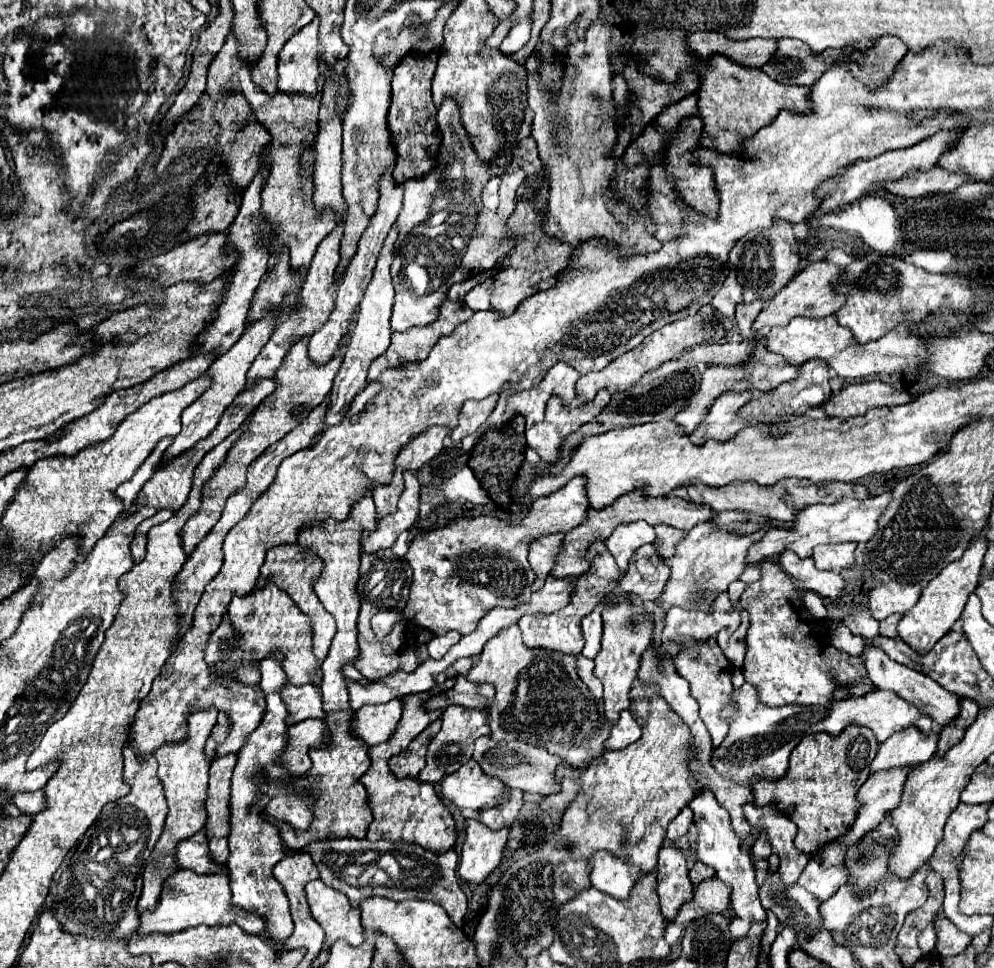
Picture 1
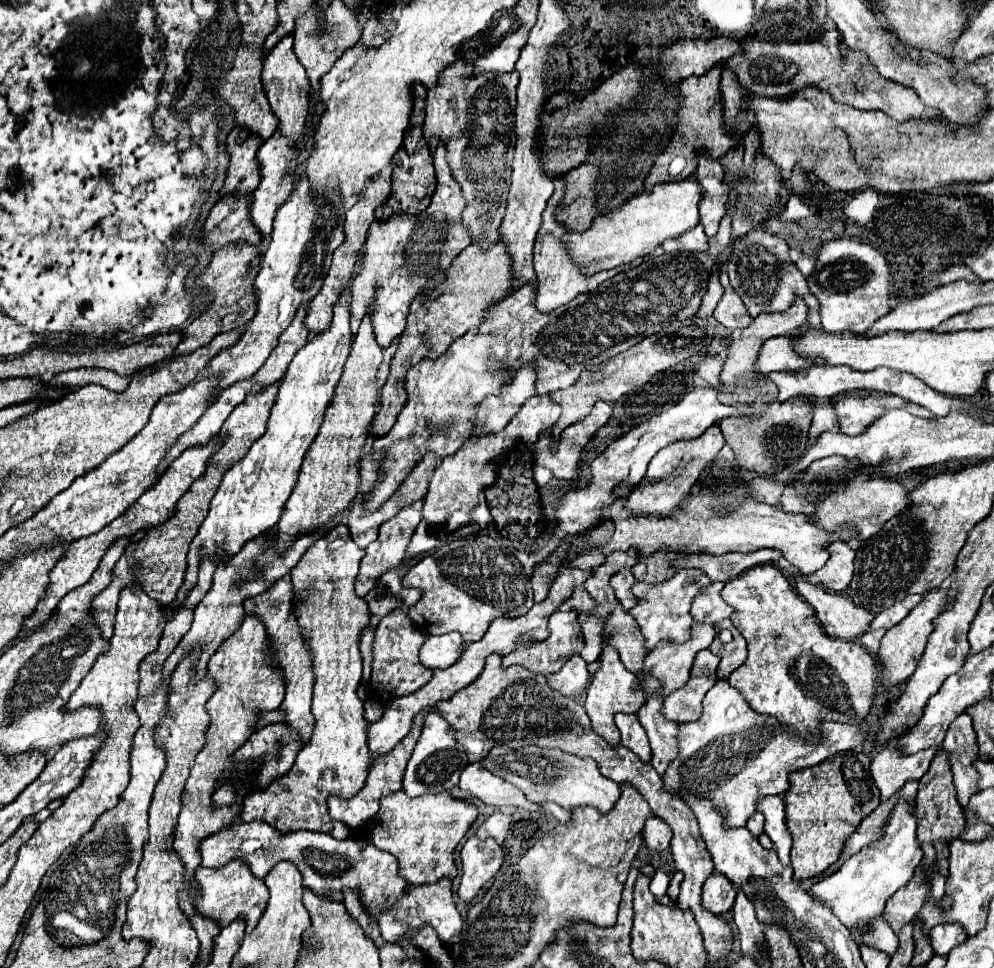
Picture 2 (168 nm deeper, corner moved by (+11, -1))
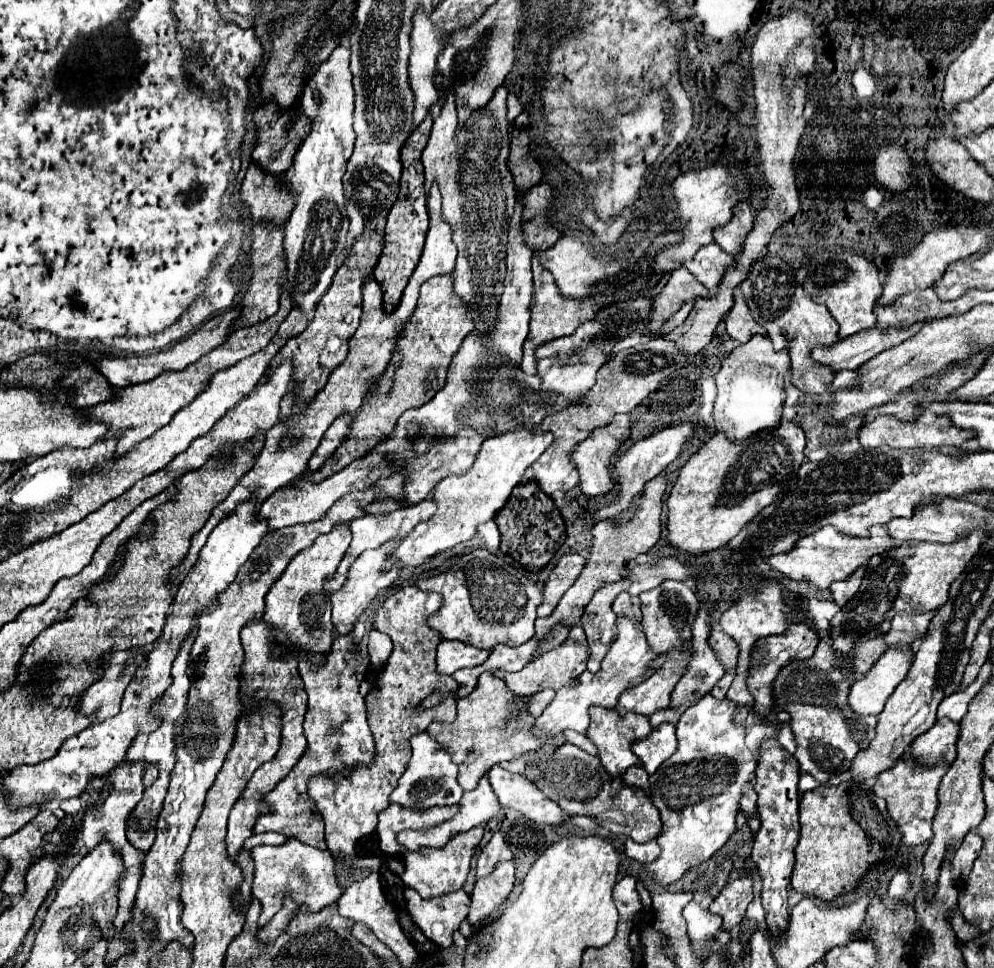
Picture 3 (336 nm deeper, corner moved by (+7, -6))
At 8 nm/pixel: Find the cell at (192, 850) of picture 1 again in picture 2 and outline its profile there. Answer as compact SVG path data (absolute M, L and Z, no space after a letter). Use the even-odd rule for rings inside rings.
M236 820L232 826L224 828L218 834L212 834L200 842L200 858L206 868L222 868L230 860L244 860L256 878L264 878L278 862L290 860L298 866L304 878L304 888L310 888L316 894L328 892L358 892L362 906L368 916L376 918L376 924L382 932L382 938L388 942L396 942L400 934L404 934L406 926L422 926L430 924L438 932L440 940L446 944L460 942L462 934L462 918L456 910L456 902L452 896L452 880L442 878L436 884L416 886L406 882L400 876L398 862L390 852L378 850L374 844L366 840L336 840L330 834L316 832L290 832L280 834L272 826L256 820L256 822L240 822Z

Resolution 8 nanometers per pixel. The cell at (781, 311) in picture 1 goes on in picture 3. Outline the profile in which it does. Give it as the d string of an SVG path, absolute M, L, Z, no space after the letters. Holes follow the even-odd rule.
M756 335L748 343L736 347L716 373L718 395L714 399L714 411L710 427L716 433L724 433L732 441L746 439L758 431L774 429L780 423L784 407L784 379L790 371L788 351L774 351L768 337Z

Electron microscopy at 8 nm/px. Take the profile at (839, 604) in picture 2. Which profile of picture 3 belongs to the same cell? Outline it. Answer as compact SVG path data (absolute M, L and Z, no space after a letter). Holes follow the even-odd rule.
M870 639L864 643L856 645L856 653L854 653L854 669L860 675L866 675L870 671L870 667L876 663L876 659L880 655L884 655L884 651L888 649L888 645L884 643L884 639Z

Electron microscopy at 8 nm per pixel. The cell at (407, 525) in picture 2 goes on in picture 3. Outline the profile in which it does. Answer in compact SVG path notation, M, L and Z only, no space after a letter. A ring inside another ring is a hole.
M384 543L380 549L376 549L376 551L366 551L364 555L360 555L360 559L356 559L356 563L348 569L348 577L346 577L342 589L330 595L330 603L332 603L332 623L334 623L336 633L342 633L342 635L350 633L350 631L354 629L354 623L358 621L360 613L366 609L366 605L368 605L382 589L390 587L390 585L396 581L400 569L392 567L388 573L382 573L382 565L386 563L388 551L390 551L392 547L394 547L394 543Z

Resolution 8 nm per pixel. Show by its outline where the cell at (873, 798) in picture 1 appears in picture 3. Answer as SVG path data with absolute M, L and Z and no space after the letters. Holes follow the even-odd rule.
M938 719L934 727L916 737L910 751L918 757L920 763L938 763L956 759L956 743L960 739L960 725L952 723L952 719Z

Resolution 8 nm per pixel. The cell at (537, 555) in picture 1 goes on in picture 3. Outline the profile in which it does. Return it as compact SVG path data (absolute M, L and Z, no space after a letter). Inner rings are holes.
M566 555L558 561L558 565L552 569L548 583L544 585L544 601L538 607L538 617L548 617L562 595L574 585L576 577L582 573L586 565L586 559L582 555Z

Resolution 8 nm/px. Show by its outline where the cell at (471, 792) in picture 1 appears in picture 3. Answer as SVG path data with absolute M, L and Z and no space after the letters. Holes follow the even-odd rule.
M492 767L490 785L504 807L516 809L528 819L544 825L560 825L568 819L568 813L558 807L556 801L548 799L532 781L524 775L508 773L500 767Z

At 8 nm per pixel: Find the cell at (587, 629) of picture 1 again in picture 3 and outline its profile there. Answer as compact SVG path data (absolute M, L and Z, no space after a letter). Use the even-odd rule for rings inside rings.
M616 581L610 585L604 585L594 593L590 603L584 609L584 615L580 619L580 625L586 633L588 647L592 651L588 659L588 671L596 673L600 671L600 663L604 659L604 653L608 651L612 639L616 637L616 613L612 611L614 599L630 587L630 581Z

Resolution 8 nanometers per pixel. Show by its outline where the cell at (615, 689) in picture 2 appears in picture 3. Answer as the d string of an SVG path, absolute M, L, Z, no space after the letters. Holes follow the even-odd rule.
M600 707L590 709L590 727L588 727L586 735L596 745L598 759L600 759L602 767L606 769L606 773L612 777L612 795L618 795L620 789L626 785L622 779L624 771L628 767L640 765L640 759L636 759L636 755L632 753L632 741L646 739L650 735L650 731L652 731L652 727L648 723L648 717L644 717L644 715L628 713L628 715L620 717L614 709L600 709Z

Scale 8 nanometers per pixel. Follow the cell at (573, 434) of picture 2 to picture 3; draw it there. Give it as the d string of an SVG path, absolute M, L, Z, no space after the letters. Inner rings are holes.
M616 415L614 421L608 427L596 429L586 441L582 441L576 447L576 451L572 453L572 461L580 471L580 489L582 489L582 493L596 497L596 495L606 495L606 493L612 491L612 487L616 483L612 479L612 471L610 471L612 459L618 453L620 445L630 437L630 429L632 429L630 415Z

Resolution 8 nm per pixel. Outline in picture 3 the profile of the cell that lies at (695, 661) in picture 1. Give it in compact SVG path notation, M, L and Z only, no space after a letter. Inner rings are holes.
M704 601L700 605L700 611L696 615L696 621L694 621L694 627L692 627L692 635L694 635L694 643L696 643L696 651L692 651L692 659L688 661L688 671L684 671L684 679L680 679L680 683L676 683L674 691L672 691L672 703L668 709L664 711L658 711L650 717L650 723L652 723L652 729L656 729L660 723L668 721L668 723L678 723L680 715L692 705L696 703L700 697L708 695L712 691L712 687L720 681L720 677L724 675L724 667L720 665L720 661L716 659L714 651L710 649L708 645L708 635L712 631L710 627L710 621L712 621L712 615L710 615L710 607L712 607L712 601Z

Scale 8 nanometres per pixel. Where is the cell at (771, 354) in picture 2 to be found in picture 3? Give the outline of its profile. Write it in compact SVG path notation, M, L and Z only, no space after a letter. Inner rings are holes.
M916 323L906 329L876 329L876 327L872 327L868 331L860 331L852 337L846 337L846 339L838 341L836 345L818 347L812 351L812 357L816 361L832 367L834 371L842 371L842 369L854 371L868 359L882 353L884 349L894 347L894 345L902 343L904 339L916 335L916 331L920 331L920 327L922 327L922 323Z

